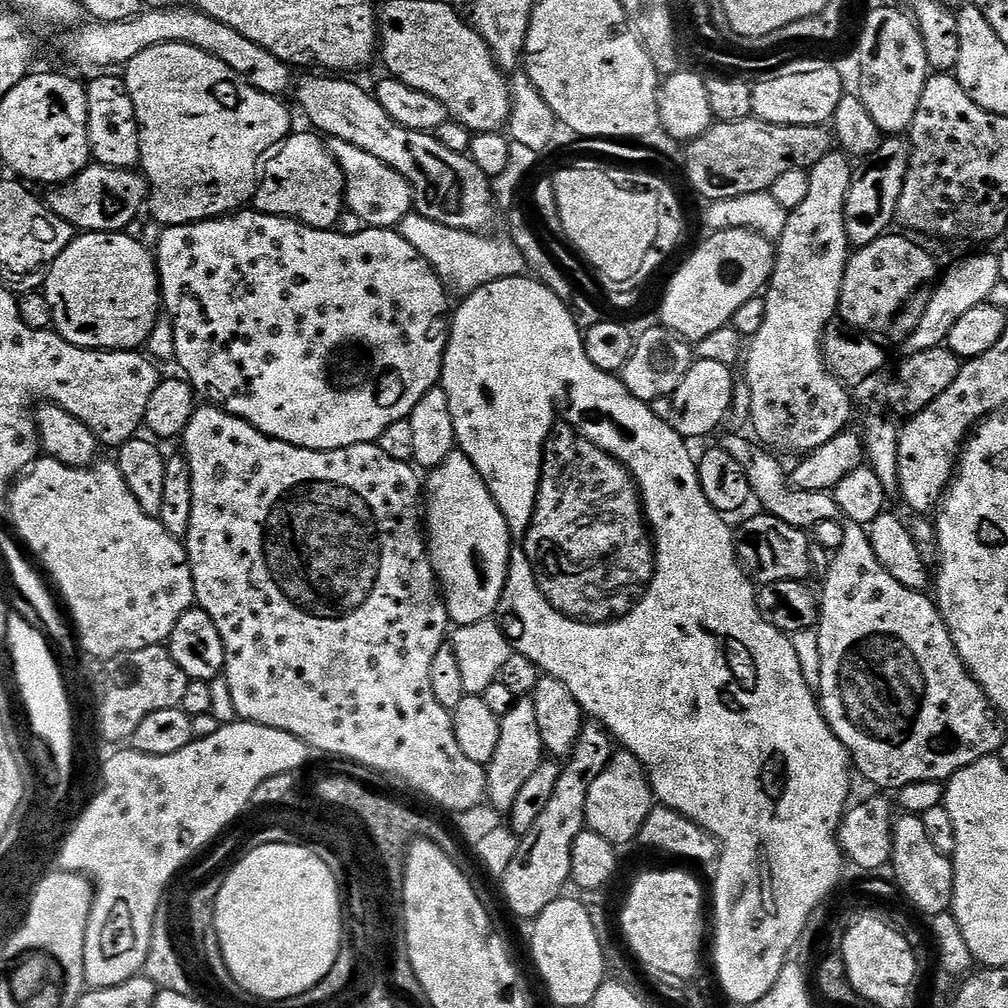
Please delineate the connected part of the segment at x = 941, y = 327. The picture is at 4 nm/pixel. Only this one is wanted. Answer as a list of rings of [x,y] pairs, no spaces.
[[[968,256],[957,264],[948,268],[948,273],[939,277],[938,283],[932,290],[930,302],[926,302],[926,310],[922,310],[922,318],[918,326],[905,336],[902,341],[903,350],[907,355],[922,354],[922,350],[934,350],[947,345],[950,330],[954,330],[958,318],[962,318],[969,310],[988,303],[990,290],[1000,280],[1000,257],[993,256]]]

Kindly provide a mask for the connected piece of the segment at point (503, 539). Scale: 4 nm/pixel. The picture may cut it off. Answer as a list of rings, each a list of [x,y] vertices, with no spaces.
[[[459,450],[452,452],[450,454],[450,458],[446,458],[446,462],[442,462],[437,468],[433,468],[427,473],[426,543],[428,546],[428,559],[432,561],[432,569],[436,572],[436,579],[440,585],[440,591],[444,597],[444,605],[448,607],[449,621],[451,621],[453,625],[459,626],[461,624],[473,624],[474,622],[482,622],[483,620],[489,619],[489,617],[491,617],[500,606],[500,599],[504,593],[506,578],[508,577],[510,550],[512,549],[514,538],[506,526],[506,518],[502,518],[502,510],[498,510],[498,506],[490,494],[490,490],[486,486],[486,482],[482,482],[482,474],[478,474],[478,470],[474,470],[474,466],[470,462],[470,458],[466,458],[463,452]]]

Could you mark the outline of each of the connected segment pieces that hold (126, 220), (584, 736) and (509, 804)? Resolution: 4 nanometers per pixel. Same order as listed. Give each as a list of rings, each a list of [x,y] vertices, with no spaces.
[[[89,163],[73,180],[47,189],[46,203],[58,218],[70,222],[73,229],[85,232],[122,232],[145,211],[149,194],[148,181],[139,171]]]
[[[595,722],[585,723],[578,734],[572,753],[563,761],[557,786],[529,832],[519,837],[514,858],[511,859],[502,877],[504,900],[516,916],[527,922],[550,906],[550,902],[561,899],[564,887],[569,887],[572,878],[572,851],[574,838],[585,831],[584,810],[586,794],[594,786],[594,778],[606,770],[614,755],[614,741],[608,729]]]
[[[530,698],[517,699],[506,715],[500,717],[498,750],[486,766],[488,773],[487,803],[501,814],[507,813],[514,806],[519,790],[525,785],[541,763],[546,760],[542,734],[538,734],[538,710]]]

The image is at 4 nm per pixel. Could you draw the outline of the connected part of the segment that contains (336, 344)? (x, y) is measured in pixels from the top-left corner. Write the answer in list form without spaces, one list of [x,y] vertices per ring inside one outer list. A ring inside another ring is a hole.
[[[237,210],[227,216],[222,216],[214,220],[198,220],[194,224],[173,224],[165,227],[160,233],[159,240],[154,244],[154,255],[156,258],[156,270],[160,273],[160,295],[162,297],[162,308],[166,313],[167,319],[172,322],[174,330],[174,346],[176,347],[175,363],[180,364],[183,375],[189,384],[196,389],[201,397],[204,396],[205,401],[211,402],[217,408],[223,408],[225,412],[231,416],[242,418],[250,426],[254,426],[262,434],[266,434],[275,440],[286,442],[290,446],[298,446],[306,450],[318,450],[325,452],[326,450],[338,450],[346,446],[354,446],[355,444],[375,444],[379,441],[382,430],[386,430],[386,426],[390,426],[399,420],[406,420],[411,416],[414,406],[418,406],[420,399],[426,395],[432,388],[437,387],[441,383],[442,373],[444,370],[444,351],[448,349],[448,337],[450,335],[450,308],[448,312],[448,296],[449,289],[445,287],[440,276],[432,268],[431,263],[426,260],[406,240],[400,236],[399,232],[390,228],[369,228],[365,227],[364,232],[356,232],[353,236],[347,236],[341,230],[329,230],[326,228],[311,228],[305,224],[300,224],[296,220],[287,220],[285,216],[271,216],[265,212],[257,212],[255,210]]]

